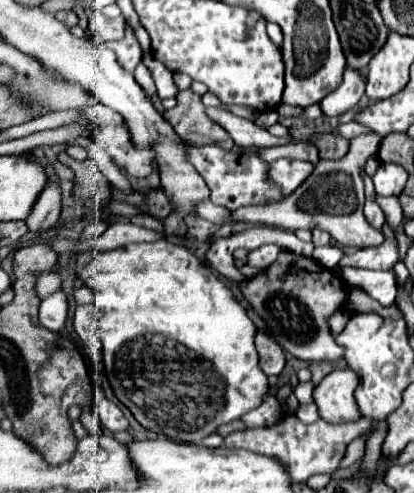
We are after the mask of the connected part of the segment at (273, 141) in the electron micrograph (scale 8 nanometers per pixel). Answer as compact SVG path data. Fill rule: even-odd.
M206 107L206 113L212 121L218 121L222 129L234 139L238 147L244 149L258 149L258 147L274 147L274 145L288 145L294 141L294 137L274 137L266 129L258 127L254 121L238 117L230 111L218 109L218 107Z

